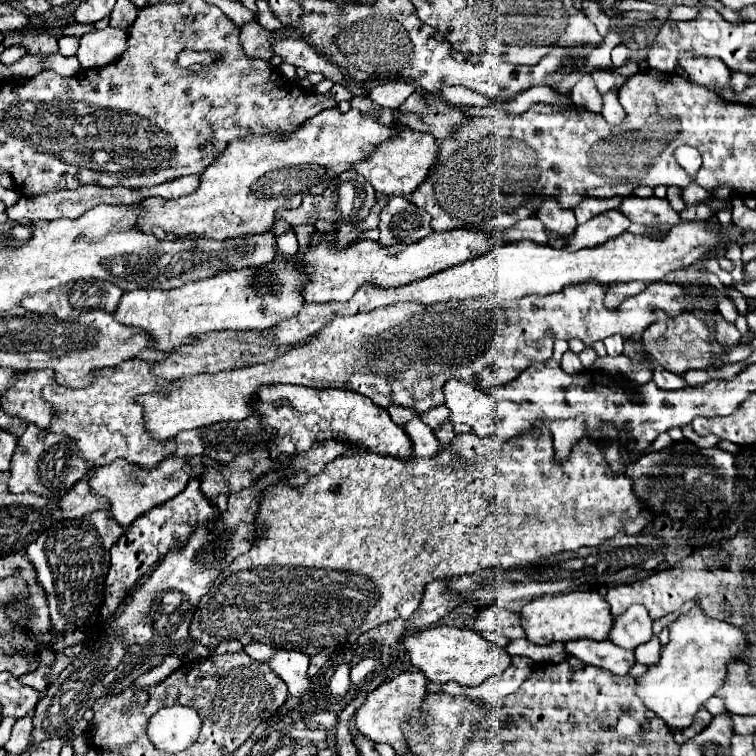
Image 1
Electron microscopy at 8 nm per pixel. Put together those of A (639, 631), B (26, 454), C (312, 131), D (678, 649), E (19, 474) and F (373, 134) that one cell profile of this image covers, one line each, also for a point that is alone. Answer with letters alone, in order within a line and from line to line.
A
B E
C F
D

